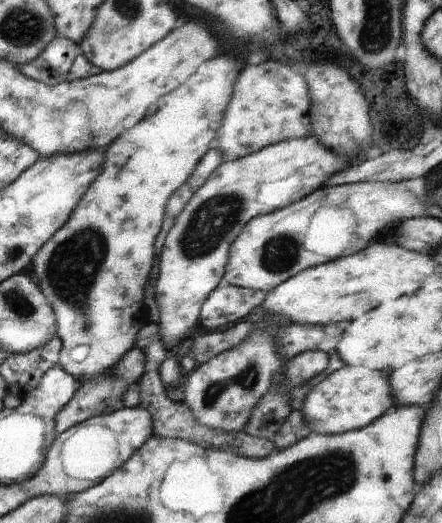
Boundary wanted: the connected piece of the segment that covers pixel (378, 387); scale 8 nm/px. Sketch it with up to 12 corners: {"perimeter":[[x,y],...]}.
{"perimeter":[[339,368],[302,406],[316,434],[368,426],[395,406],[389,374]]}

